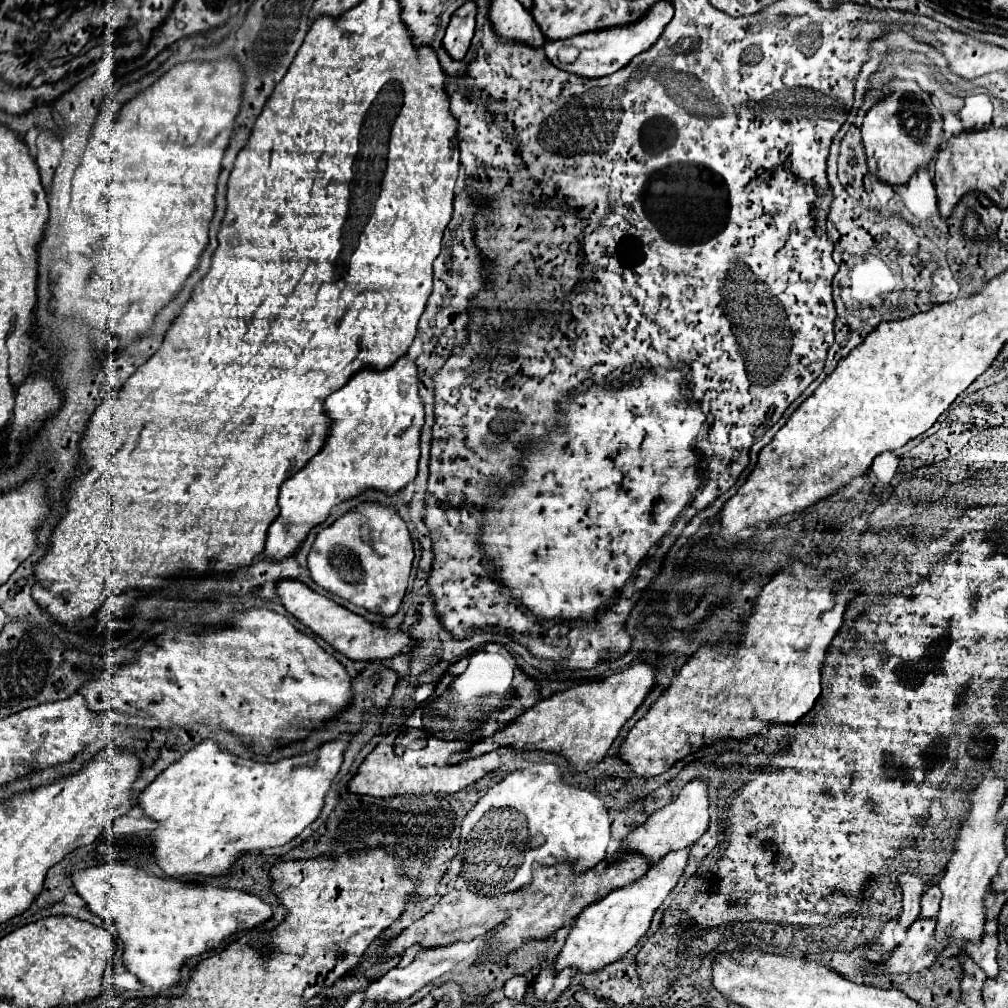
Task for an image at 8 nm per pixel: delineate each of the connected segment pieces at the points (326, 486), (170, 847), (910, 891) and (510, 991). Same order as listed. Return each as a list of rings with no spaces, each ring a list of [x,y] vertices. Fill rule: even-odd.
[[[407,356],[389,370],[357,372],[341,390],[325,400],[331,418],[329,438],[309,464],[281,486],[279,518],[269,526],[261,560],[283,560],[293,556],[311,528],[323,524],[331,508],[373,488],[389,496],[403,490],[417,476],[419,434],[423,428],[423,404],[417,394],[417,368]]]
[[[343,734],[339,740],[327,742],[315,752],[285,758],[275,764],[235,758],[229,752],[219,752],[219,746],[213,740],[203,740],[195,746],[195,750],[189,750],[179,762],[159,774],[159,778],[151,782],[151,786],[147,786],[137,798],[143,814],[157,822],[157,828],[151,832],[151,844],[159,868],[169,878],[189,874],[227,876],[243,854],[261,852],[263,848],[275,848],[291,842],[319,816],[331,780],[343,762],[341,756],[347,748],[345,738],[349,736]]]
[[[901,874],[899,876],[901,888],[903,888],[903,910],[899,916],[899,924],[903,928],[909,928],[919,918],[919,900],[923,894],[923,882],[919,876],[913,874]]]
[[[513,976],[511,980],[507,980],[503,992],[507,998],[521,1002],[525,998],[525,992],[527,992],[527,978],[525,976]]]

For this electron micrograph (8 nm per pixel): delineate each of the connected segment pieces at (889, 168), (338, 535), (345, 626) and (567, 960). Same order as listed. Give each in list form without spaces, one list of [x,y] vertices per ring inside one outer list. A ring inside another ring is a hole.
[[[893,80],[891,86],[893,94],[867,112],[861,132],[869,170],[879,182],[899,188],[905,186],[913,174],[927,168],[927,164],[935,160],[941,150],[939,138],[943,132],[943,118],[935,110],[931,96],[925,94],[915,82]]]
[[[367,502],[363,508],[341,516],[333,526],[321,530],[309,554],[309,572],[315,584],[321,584],[327,592],[355,604],[369,612],[393,616],[397,614],[401,600],[407,592],[407,580],[413,564],[413,542],[405,522],[391,508]],[[361,516],[367,518],[369,542],[361,538]]]
[[[297,580],[279,582],[277,596],[289,614],[293,614],[317,636],[321,636],[327,644],[331,644],[339,654],[351,660],[385,660],[385,658],[393,658],[395,654],[401,654],[403,646],[407,646],[407,638],[403,638],[399,630],[387,630],[383,626],[375,626],[365,618],[339,606],[337,602],[313,592],[311,588],[307,588]]]
[[[689,850],[669,852],[659,864],[651,866],[647,874],[639,878],[637,882],[625,888],[613,890],[603,900],[587,906],[575,920],[575,926],[571,928],[565,940],[565,946],[555,958],[555,972],[563,968],[573,968],[573,970],[591,974],[591,972],[603,970],[607,964],[621,960],[623,954],[627,954],[639,942],[639,938],[649,930],[655,910],[663,904],[667,894],[679,882],[683,868],[687,864],[687,856],[689,856]]]

